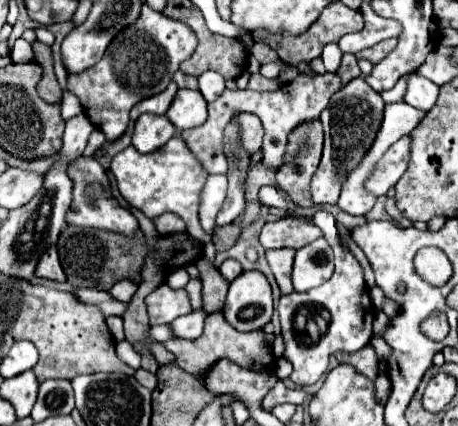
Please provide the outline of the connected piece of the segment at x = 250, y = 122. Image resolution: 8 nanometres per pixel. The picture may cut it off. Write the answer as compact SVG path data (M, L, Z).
M242 113L240 125L242 125L242 147L246 147L250 153L256 153L262 145L262 137L264 137L260 119L256 119L256 115L252 115L252 113Z

